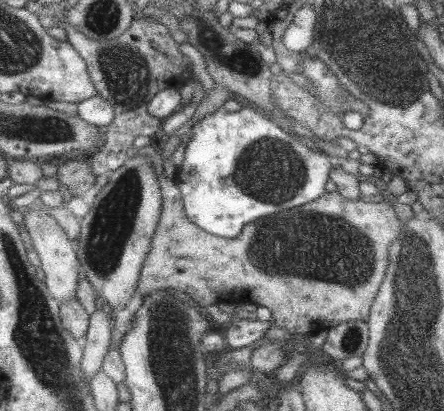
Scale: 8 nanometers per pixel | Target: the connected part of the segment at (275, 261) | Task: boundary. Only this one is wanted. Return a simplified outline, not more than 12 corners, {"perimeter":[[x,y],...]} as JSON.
{"perimeter":[[154,146],[138,293],[250,302],[292,334],[365,321],[401,223],[324,192],[222,238]]}

